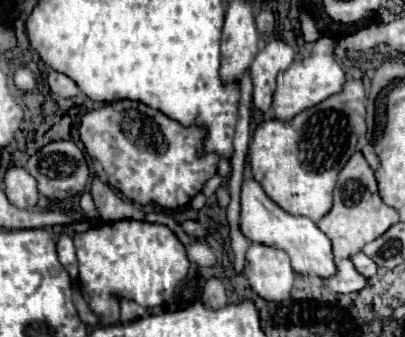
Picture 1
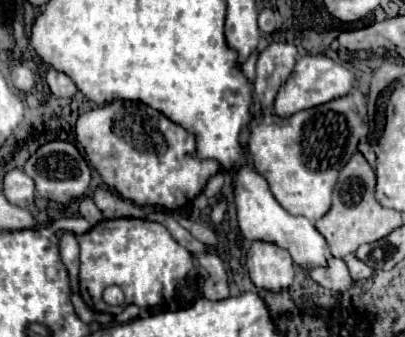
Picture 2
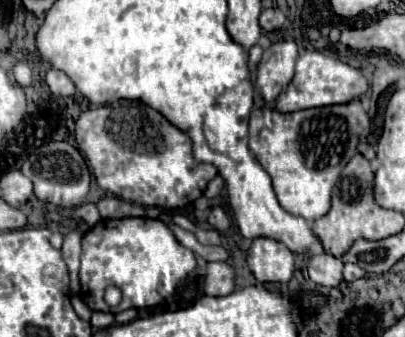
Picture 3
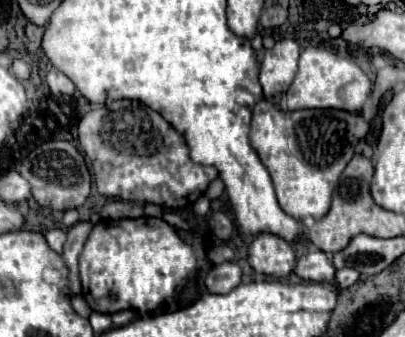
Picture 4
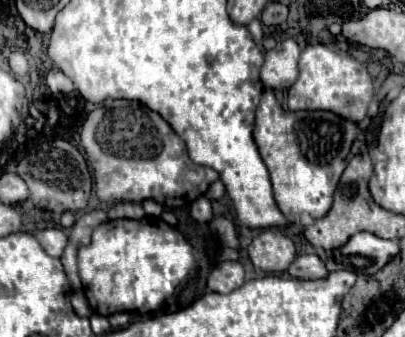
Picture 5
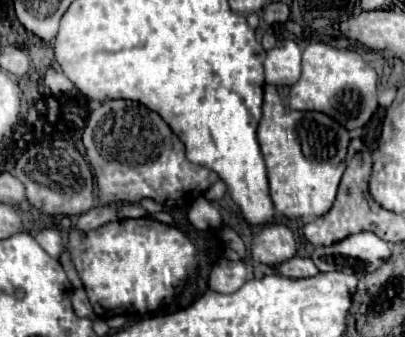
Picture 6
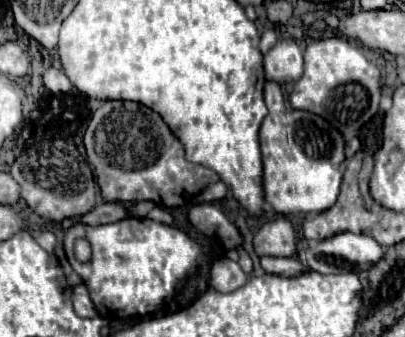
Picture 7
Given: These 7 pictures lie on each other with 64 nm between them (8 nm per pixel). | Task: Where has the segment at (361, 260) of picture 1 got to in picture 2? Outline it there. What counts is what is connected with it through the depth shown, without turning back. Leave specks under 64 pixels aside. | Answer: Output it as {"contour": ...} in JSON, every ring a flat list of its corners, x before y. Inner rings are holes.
{"contour":[[350,254,344,258,344,262,346,262,348,272,350,272,350,276,352,276,354,280,360,280,360,278,370,278,370,276,374,274,374,270,372,270,372,268,368,268,364,262,356,260,356,258,354,258,354,256,350,256]]}

